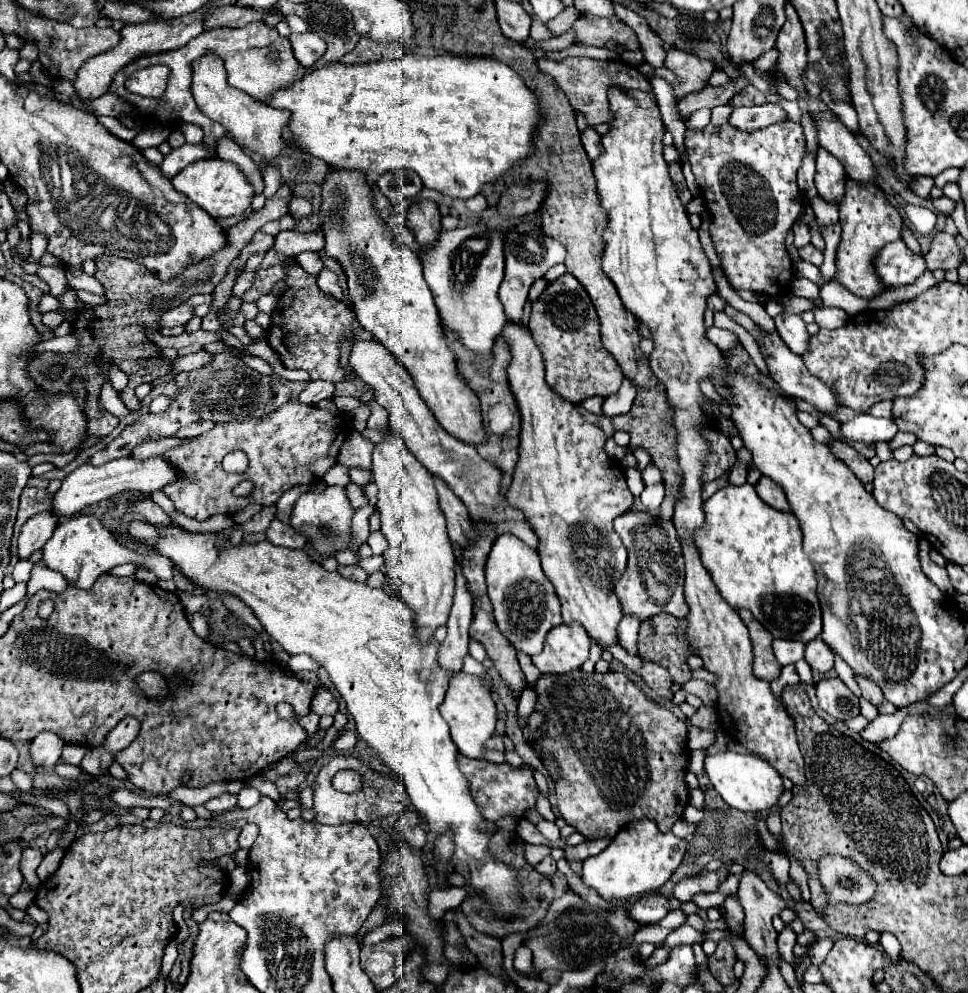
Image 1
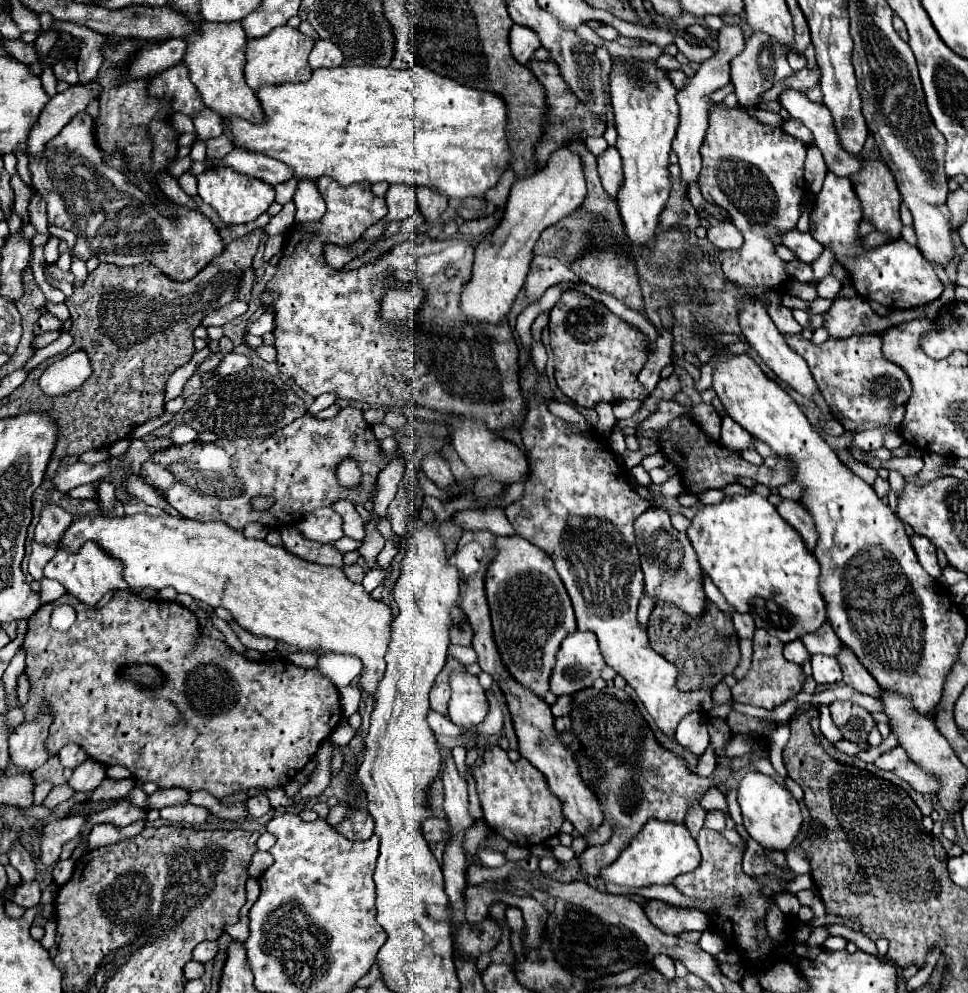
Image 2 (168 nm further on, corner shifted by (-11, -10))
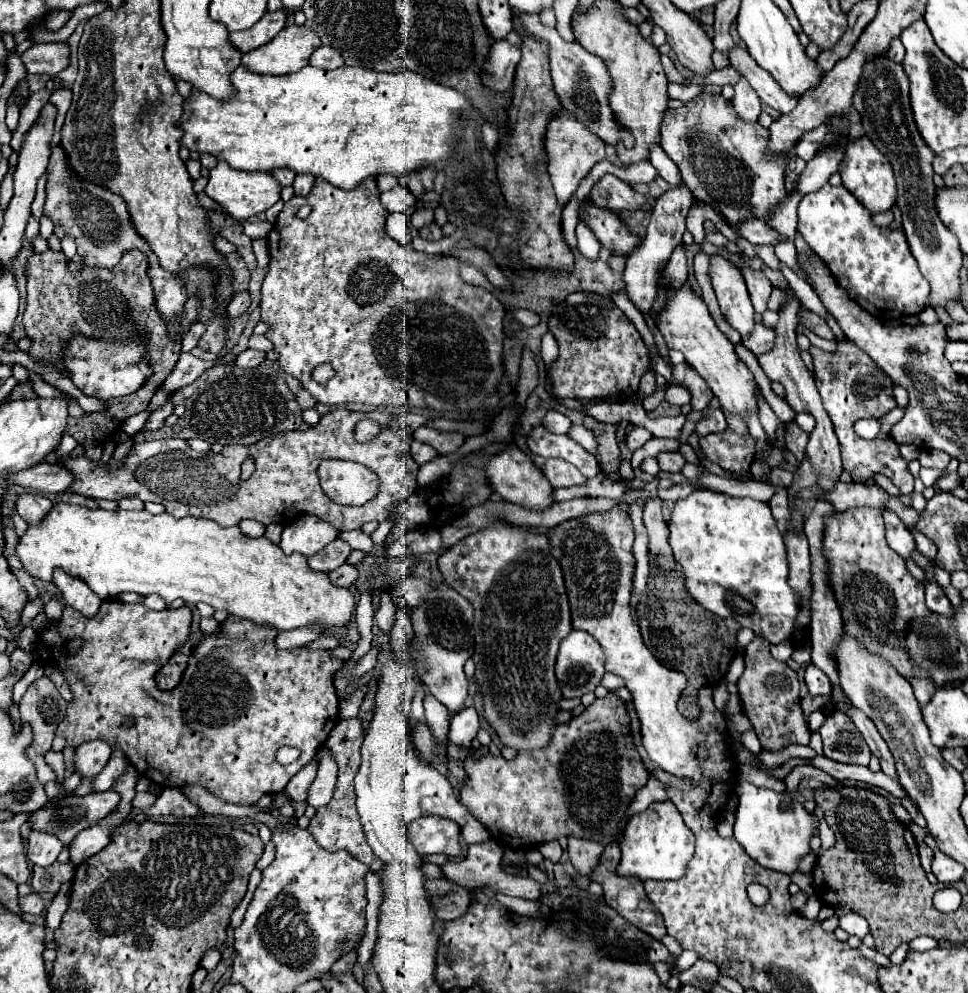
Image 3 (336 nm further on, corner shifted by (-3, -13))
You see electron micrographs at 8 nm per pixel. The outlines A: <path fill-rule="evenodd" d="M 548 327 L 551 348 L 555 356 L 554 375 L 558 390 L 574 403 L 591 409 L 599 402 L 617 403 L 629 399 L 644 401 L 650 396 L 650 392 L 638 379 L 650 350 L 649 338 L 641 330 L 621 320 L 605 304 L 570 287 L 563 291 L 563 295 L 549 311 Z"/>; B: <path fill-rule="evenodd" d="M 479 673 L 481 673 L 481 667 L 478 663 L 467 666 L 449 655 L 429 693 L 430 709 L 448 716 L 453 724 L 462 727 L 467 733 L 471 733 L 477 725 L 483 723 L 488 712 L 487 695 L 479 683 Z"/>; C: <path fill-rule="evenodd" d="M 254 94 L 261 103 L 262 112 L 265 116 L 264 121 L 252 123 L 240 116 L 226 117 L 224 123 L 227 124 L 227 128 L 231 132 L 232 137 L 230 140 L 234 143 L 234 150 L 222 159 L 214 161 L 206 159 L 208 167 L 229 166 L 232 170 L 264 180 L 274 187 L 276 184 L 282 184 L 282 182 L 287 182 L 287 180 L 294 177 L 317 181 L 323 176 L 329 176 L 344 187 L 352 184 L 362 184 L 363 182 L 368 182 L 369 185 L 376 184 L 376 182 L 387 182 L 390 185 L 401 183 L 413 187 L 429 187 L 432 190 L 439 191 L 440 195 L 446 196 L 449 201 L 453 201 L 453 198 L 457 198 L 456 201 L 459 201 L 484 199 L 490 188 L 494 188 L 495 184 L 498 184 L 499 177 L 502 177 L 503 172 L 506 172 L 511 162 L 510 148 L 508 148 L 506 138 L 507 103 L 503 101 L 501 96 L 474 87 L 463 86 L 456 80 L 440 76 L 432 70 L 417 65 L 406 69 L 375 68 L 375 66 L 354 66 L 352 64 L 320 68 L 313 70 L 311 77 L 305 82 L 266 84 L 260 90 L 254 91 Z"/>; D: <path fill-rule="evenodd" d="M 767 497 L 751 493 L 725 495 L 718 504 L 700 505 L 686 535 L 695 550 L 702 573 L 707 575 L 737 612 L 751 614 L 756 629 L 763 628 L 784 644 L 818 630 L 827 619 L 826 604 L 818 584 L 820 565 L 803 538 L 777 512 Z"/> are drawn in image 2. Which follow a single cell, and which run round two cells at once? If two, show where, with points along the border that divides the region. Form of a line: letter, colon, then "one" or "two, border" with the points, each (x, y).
A: one
B: two, border (477, 675), (471, 674), (466, 670), (453, 670), (449, 674), (448, 715)
C: two, border (234, 149), (240, 148), (263, 153), (279, 159), (293, 171), (295, 176)
D: one

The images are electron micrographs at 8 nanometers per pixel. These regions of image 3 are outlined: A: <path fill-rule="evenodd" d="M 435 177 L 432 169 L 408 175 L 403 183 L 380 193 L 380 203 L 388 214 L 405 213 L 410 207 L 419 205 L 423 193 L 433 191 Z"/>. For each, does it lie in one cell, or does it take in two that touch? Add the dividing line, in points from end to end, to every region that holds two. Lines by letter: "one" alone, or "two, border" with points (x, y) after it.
A: two, border (402, 183), (410, 192), (419, 201)

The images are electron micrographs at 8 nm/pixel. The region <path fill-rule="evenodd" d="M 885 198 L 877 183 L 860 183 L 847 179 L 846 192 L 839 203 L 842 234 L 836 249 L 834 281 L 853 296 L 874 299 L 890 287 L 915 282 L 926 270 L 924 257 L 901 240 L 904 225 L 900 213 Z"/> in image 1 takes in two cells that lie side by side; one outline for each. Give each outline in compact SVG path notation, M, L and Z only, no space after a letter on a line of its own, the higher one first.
M847 179L846 192L839 203L839 224L842 234L836 249L834 281L849 290L853 296L874 299L887 289L876 274L876 255L891 242L901 239L904 225L900 213L885 198L877 183L860 183Z
M903 240L891 242L876 255L876 274L887 288L915 282L926 270L924 257L906 246Z

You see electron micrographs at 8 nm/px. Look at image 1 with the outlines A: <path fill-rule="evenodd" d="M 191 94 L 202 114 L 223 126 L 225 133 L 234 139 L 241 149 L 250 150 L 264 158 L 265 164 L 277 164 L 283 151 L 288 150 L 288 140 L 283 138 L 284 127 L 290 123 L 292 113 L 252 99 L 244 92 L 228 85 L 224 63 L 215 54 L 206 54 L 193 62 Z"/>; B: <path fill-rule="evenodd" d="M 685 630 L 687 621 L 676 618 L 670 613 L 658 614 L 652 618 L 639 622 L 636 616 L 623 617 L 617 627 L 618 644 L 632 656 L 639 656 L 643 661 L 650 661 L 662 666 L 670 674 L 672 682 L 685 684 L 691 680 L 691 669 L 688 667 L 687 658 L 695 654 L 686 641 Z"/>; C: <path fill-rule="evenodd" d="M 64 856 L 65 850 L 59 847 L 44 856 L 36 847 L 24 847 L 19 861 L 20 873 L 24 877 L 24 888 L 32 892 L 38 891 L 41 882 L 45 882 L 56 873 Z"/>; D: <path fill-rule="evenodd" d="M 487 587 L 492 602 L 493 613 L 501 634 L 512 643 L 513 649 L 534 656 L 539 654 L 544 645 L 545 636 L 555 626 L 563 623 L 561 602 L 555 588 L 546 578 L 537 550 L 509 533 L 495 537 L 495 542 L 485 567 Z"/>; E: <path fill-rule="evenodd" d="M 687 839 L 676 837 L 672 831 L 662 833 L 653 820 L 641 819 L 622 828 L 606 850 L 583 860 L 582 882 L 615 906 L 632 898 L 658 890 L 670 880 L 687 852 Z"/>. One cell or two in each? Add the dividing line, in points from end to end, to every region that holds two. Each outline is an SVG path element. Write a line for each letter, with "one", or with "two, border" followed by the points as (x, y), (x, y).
A: one
B: two, border (641, 623), (638, 626), (636, 635), (637, 654)
C: two, border (43, 856), (36, 868), (36, 876), (41, 881)
D: one
E: one

